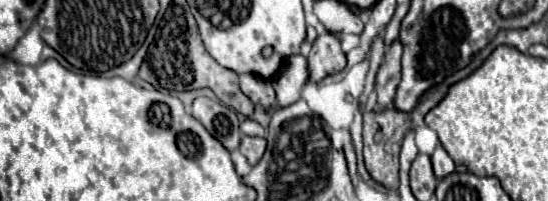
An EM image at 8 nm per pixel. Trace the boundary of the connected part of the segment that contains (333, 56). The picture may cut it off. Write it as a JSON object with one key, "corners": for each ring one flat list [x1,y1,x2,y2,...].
{"corners":[[323,33,315,39,311,53,307,57,309,65,309,79,307,83,317,83,325,79,327,75,335,75,345,69,347,59,345,53,341,51,339,41,331,33]]}

